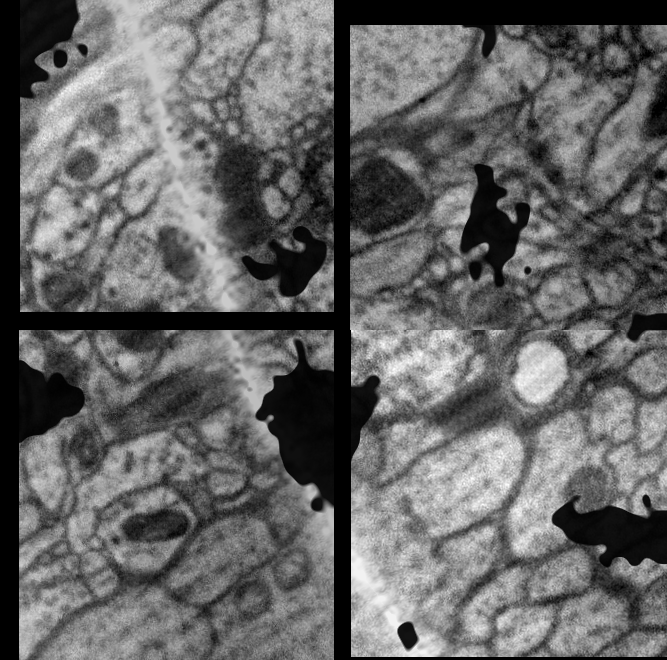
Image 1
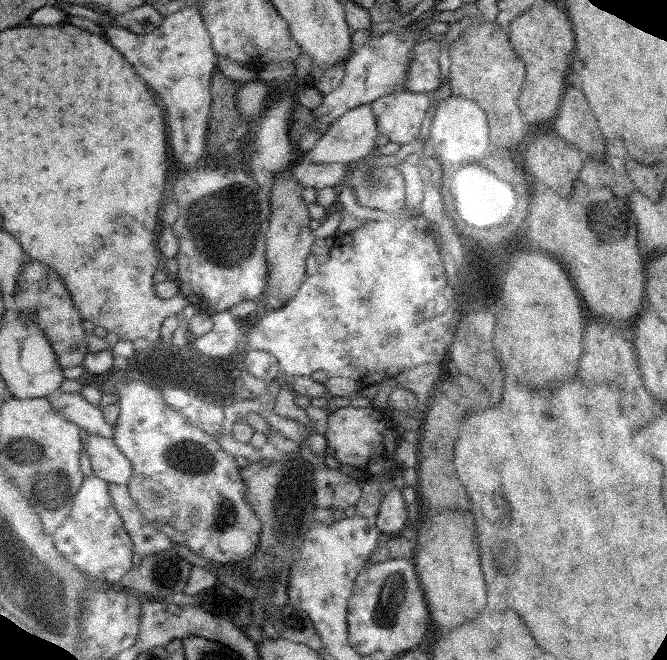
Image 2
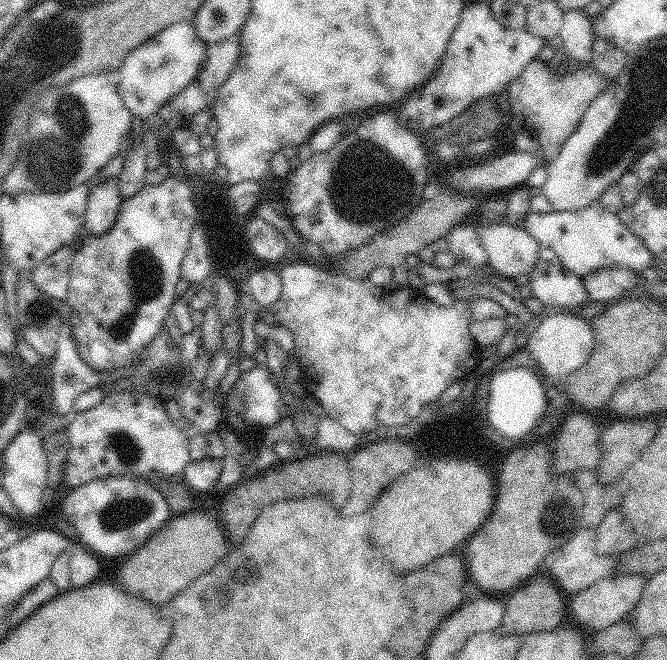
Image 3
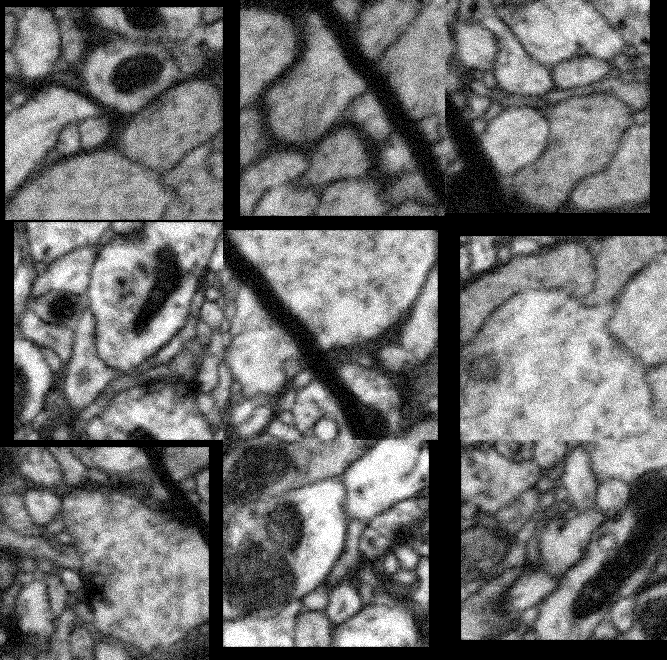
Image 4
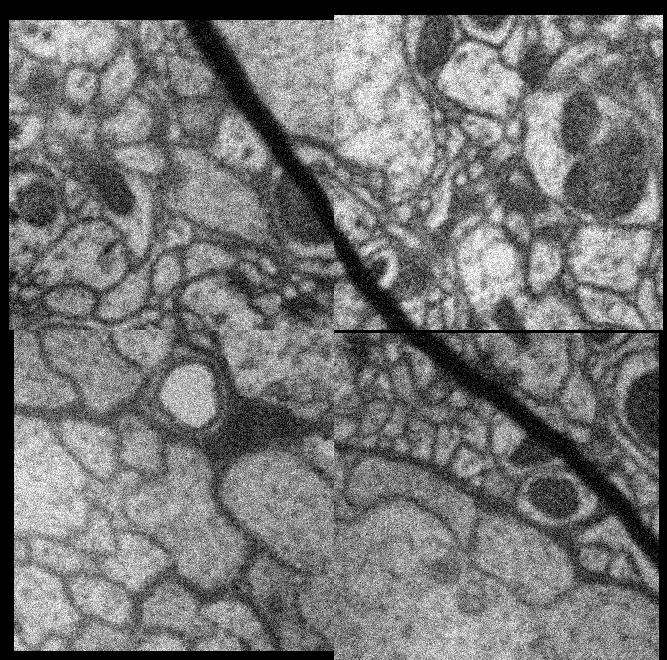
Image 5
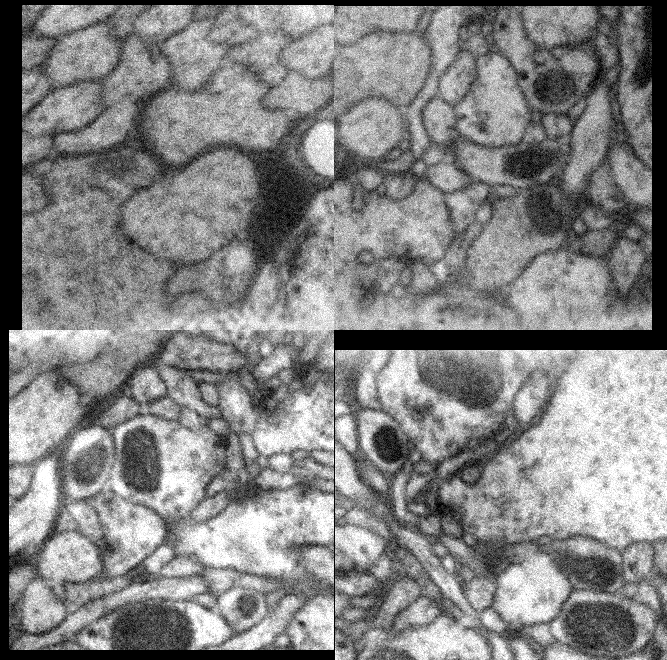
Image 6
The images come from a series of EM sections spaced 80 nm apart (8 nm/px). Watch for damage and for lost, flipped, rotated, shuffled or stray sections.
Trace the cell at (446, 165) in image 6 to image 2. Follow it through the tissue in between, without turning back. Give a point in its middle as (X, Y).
(351, 138)

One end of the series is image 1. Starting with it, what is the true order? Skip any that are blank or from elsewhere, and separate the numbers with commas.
1, 2, 3, 4, 5, 6

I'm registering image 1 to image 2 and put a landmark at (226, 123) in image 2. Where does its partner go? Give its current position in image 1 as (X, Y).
(469, 147)

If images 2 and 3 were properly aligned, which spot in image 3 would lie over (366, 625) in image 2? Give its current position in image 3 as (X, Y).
(94, 506)

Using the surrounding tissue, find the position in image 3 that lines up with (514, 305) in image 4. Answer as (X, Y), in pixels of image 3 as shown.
(265, 518)

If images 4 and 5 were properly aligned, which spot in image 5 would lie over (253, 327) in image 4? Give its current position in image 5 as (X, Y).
(413, 143)

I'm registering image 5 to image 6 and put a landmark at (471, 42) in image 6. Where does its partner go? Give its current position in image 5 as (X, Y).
(29, 303)

